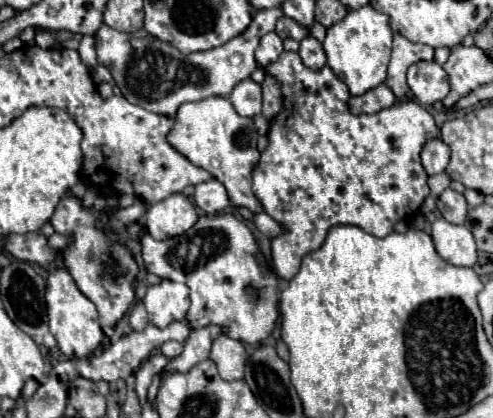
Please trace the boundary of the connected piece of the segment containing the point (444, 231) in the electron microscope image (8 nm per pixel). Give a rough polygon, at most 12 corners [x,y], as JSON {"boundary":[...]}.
{"boundary":[[443,218],[431,226],[437,254],[453,266],[477,262],[467,226]]}

